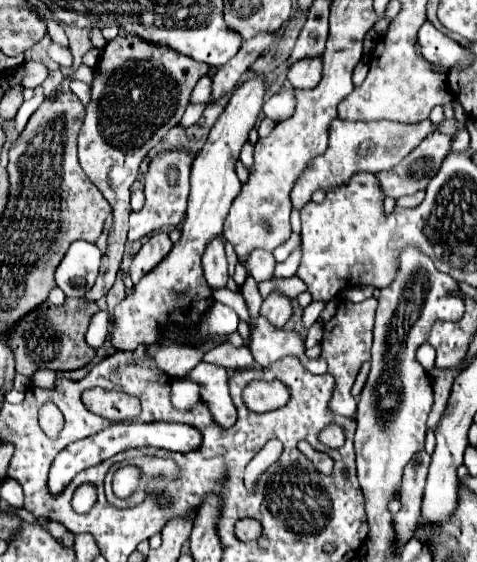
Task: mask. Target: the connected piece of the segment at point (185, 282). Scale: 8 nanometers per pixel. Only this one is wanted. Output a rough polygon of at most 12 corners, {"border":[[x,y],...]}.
{"border":[[266,76],[234,90],[192,164],[182,238],[112,310],[114,348],[212,304],[200,258],[242,184]]}

